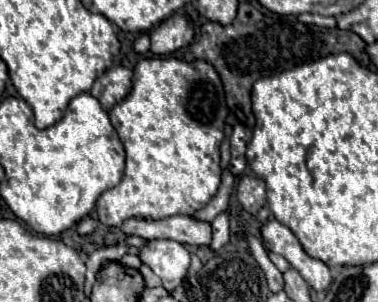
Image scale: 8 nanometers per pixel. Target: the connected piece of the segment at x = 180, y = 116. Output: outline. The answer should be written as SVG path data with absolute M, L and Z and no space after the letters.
M144 57L134 65L130 93L110 109L110 121L126 149L126 171L122 181L98 197L96 211L104 225L120 227L128 217L164 219L172 215L194 215L220 187L220 143L228 115L224 87L210 63L188 63L176 57Z

